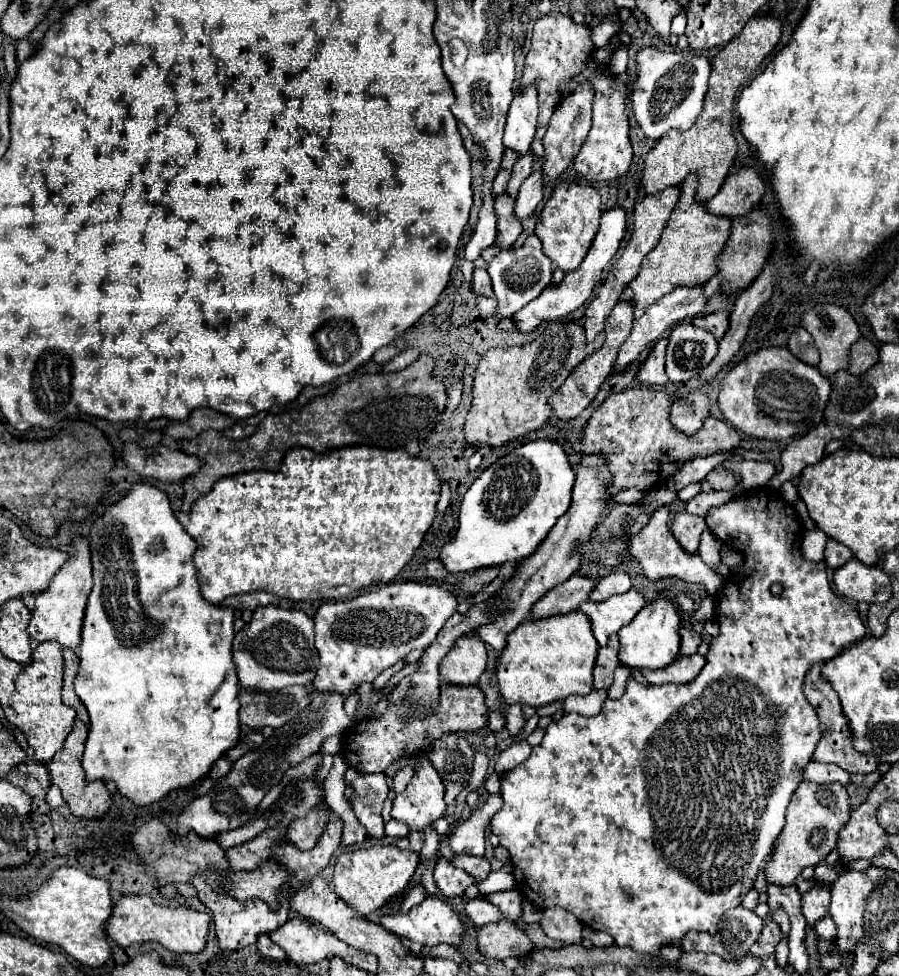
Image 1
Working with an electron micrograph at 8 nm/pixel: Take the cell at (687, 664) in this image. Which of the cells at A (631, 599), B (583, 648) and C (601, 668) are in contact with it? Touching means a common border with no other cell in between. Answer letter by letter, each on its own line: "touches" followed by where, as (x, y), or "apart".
A: apart
B: apart
C: apart

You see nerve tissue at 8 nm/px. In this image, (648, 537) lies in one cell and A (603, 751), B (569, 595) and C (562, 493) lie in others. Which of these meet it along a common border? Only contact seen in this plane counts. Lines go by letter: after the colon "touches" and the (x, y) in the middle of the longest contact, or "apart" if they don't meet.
A: touches (720, 588)
B: apart
C: apart

